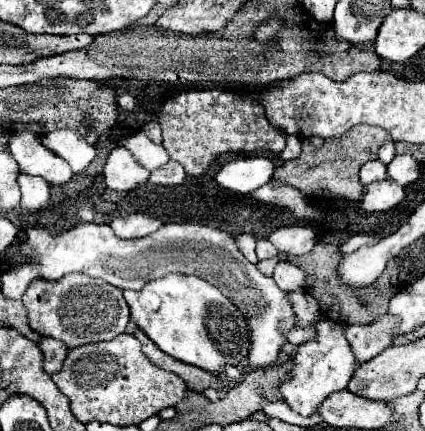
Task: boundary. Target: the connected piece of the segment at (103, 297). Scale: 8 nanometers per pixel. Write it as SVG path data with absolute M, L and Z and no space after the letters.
M71 273L57 281L34 279L24 293L30 325L36 333L60 339L68 349L98 341L110 341L120 335L128 321L130 309L118 287L82 273Z

